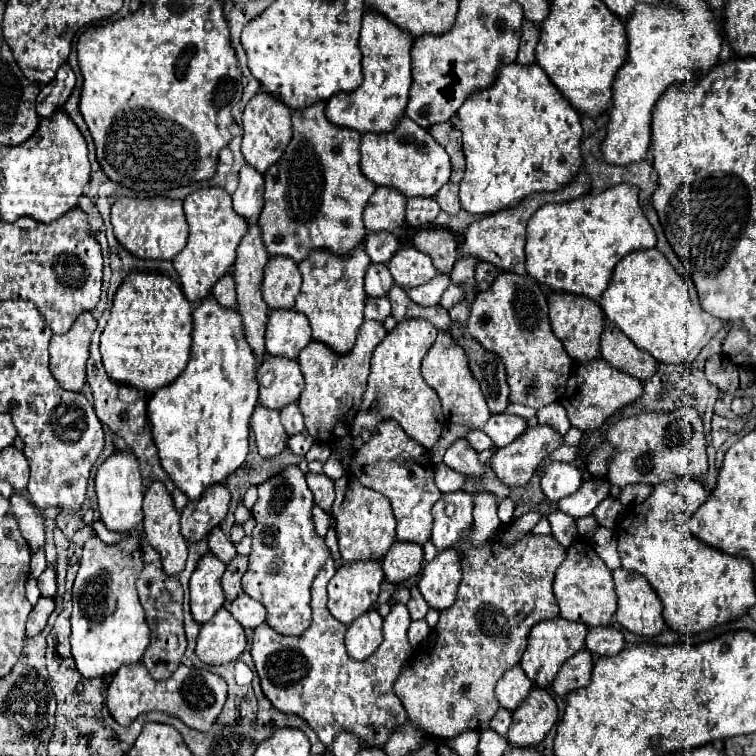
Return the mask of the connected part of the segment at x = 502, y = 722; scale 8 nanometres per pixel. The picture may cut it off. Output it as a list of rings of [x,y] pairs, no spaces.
[[[498,708],[498,712],[496,712],[494,718],[490,720],[490,730],[494,730],[494,732],[500,734],[500,736],[506,736],[508,726],[510,726],[510,714],[508,714],[508,710]]]

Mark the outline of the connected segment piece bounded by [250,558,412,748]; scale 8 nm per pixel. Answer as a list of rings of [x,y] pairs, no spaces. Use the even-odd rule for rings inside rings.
[[[326,560],[312,582],[312,626],[300,636],[282,636],[268,624],[254,630],[252,658],[262,682],[262,692],[284,714],[304,718],[322,744],[332,744],[336,732],[352,732],[368,746],[382,748],[392,730],[404,724],[404,708],[392,684],[400,668],[408,662],[412,646],[406,630],[412,622],[404,604],[394,604],[383,621],[380,648],[364,662],[352,662],[344,648],[346,628],[328,612],[327,585],[336,572],[334,560]],[[334,702],[334,706],[332,706]],[[356,710],[356,712],[354,712]]]

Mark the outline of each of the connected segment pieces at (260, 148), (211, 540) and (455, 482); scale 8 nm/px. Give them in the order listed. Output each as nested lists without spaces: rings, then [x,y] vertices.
[[[266,92],[256,94],[244,108],[244,116],[242,116],[242,126],[244,126],[244,138],[242,138],[242,154],[246,158],[246,162],[256,168],[258,172],[266,172],[272,164],[276,164],[290,138],[292,138],[292,122],[290,122],[292,110],[284,108],[284,104],[278,104],[276,98],[272,98]]]
[[[214,528],[208,536],[208,546],[210,546],[210,552],[220,558],[224,564],[228,564],[234,556],[236,556],[236,548],[234,544],[224,536],[224,532],[220,528]]]
[[[444,462],[434,466],[434,476],[436,476],[436,484],[442,492],[456,492],[462,488],[462,484],[466,482],[462,476],[458,476],[456,472],[452,472]]]

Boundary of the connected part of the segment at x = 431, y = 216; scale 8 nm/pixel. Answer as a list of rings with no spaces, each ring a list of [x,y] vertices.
[[[412,198],[408,200],[406,222],[414,228],[424,228],[428,224],[434,224],[438,212],[440,212],[440,206],[436,204],[434,198]]]

